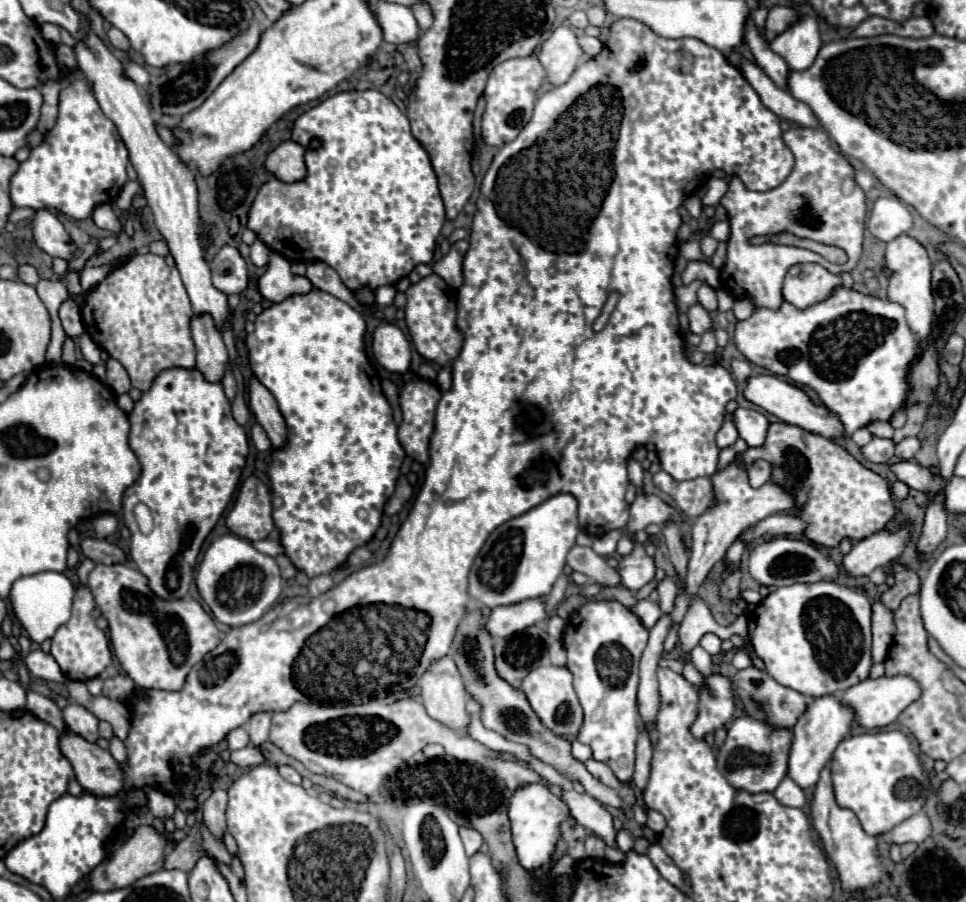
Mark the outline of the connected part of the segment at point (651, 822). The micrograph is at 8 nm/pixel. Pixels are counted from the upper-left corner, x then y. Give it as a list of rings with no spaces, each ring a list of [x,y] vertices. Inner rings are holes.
[[[648,810],[648,820],[646,820],[646,826],[650,830],[654,830],[656,834],[660,834],[664,828],[666,828],[666,820],[660,812],[654,812],[654,810]]]

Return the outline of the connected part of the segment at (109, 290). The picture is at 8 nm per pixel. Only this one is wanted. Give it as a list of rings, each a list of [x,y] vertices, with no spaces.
[[[144,254],[136,256],[120,266],[116,266],[96,288],[92,288],[82,306],[82,322],[86,332],[92,336],[96,344],[100,344],[112,358],[122,362],[126,368],[132,386],[148,392],[154,378],[168,368],[196,368],[196,350],[194,340],[190,332],[190,318],[194,316],[190,298],[186,294],[186,288],[180,280],[180,274],[176,268],[170,268],[162,256],[156,254]]]

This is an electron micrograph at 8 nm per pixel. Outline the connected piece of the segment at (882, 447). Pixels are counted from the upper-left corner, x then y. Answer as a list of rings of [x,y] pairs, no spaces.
[[[872,438],[870,444],[866,444],[862,450],[862,456],[866,462],[874,462],[874,464],[886,464],[892,460],[894,456],[894,442],[892,440],[884,440],[884,438]]]

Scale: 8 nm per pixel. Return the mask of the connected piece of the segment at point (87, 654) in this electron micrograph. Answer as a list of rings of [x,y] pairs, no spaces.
[[[78,586],[74,594],[74,606],[72,606],[72,618],[58,628],[58,632],[52,638],[52,650],[56,664],[62,668],[64,676],[70,680],[90,680],[96,678],[102,670],[106,670],[112,664],[112,650],[108,644],[108,638],[104,630],[96,626],[96,618],[92,616],[92,610],[96,608],[94,596],[90,594],[88,586]]]

